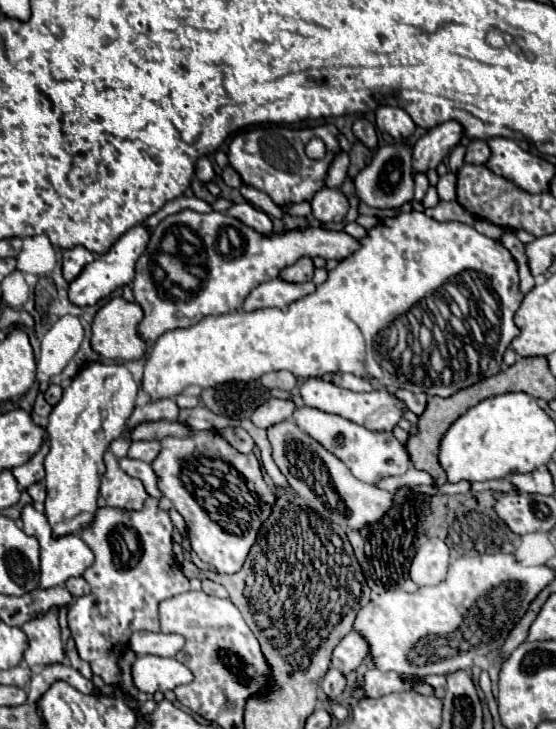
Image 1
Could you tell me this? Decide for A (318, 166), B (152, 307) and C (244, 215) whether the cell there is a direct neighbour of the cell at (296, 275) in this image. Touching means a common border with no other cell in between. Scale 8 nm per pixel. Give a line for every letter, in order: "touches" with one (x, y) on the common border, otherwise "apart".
A: apart
B: touches (294, 263)
C: apart

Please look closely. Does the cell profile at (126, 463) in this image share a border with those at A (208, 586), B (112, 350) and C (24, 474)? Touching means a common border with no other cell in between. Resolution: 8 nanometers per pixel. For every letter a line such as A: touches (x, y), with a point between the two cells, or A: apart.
A: apart
B: apart
C: apart

